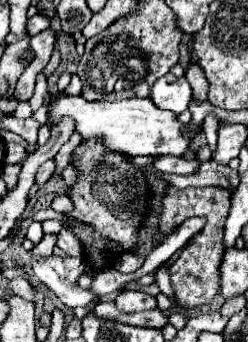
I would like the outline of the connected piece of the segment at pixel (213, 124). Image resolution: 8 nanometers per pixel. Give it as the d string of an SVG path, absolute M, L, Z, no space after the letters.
M213 115L207 116L203 123L203 130L212 154L214 153L217 147L218 128L219 124L217 119Z

